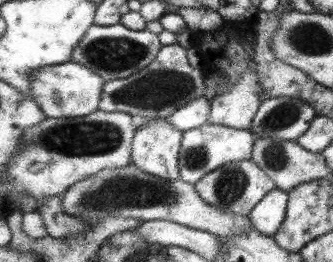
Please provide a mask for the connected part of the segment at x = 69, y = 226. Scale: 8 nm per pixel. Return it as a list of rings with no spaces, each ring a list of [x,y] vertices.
[[[48,196],[44,203],[46,204],[42,204],[37,212],[44,228],[46,228],[46,235],[52,238],[66,238],[76,232],[90,230],[90,225],[85,221],[74,218],[62,210],[58,196]]]

